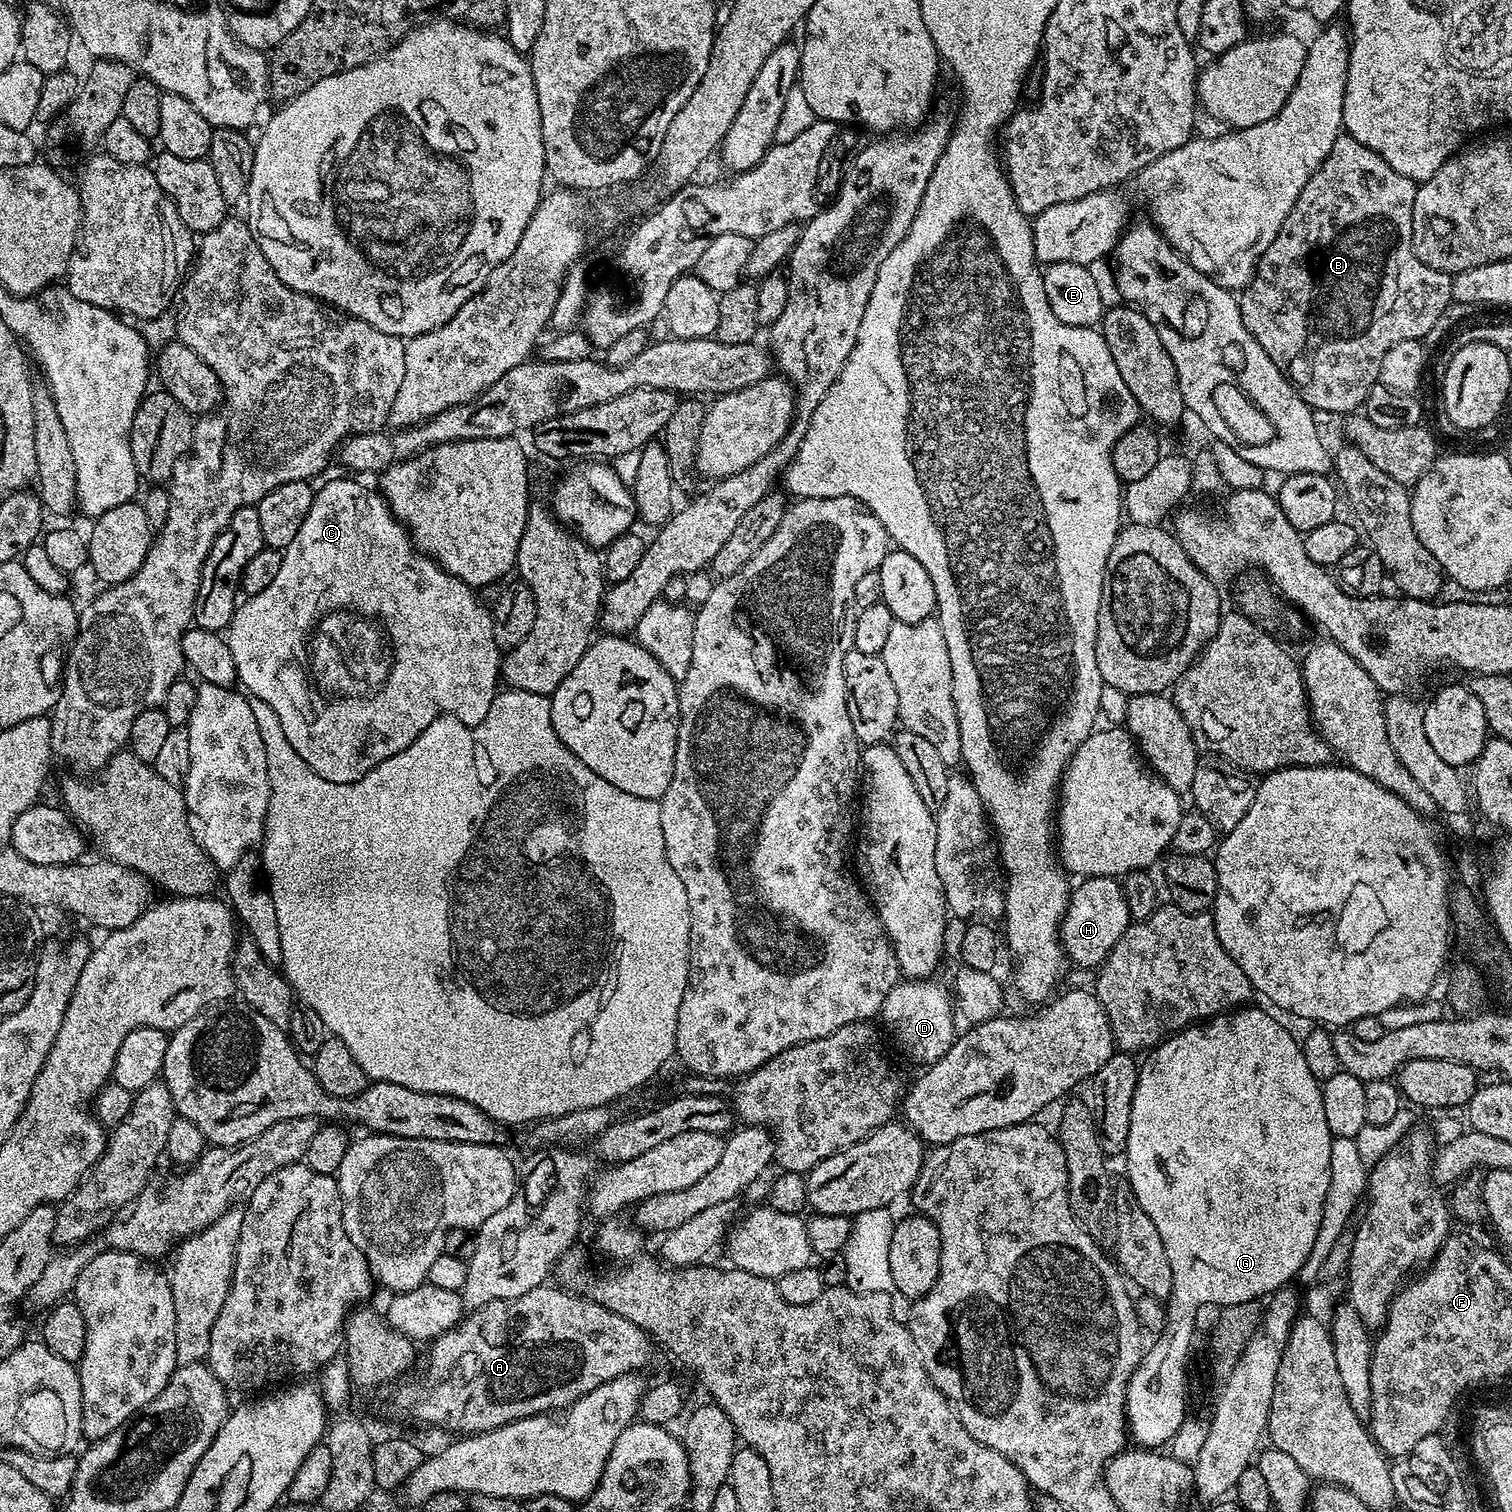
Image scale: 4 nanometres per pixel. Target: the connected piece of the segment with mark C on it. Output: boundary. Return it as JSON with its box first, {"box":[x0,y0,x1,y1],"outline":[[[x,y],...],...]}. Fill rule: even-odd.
{"box":[226,479,502,784],"outline":[[[348,479],[352,480],[332,480],[315,489],[306,522],[302,522],[294,542],[282,549],[282,567],[274,577],[274,582],[270,582],[270,586],[266,586],[262,594],[247,597],[237,607],[226,629],[230,654],[234,654],[239,687],[249,697],[257,701],[260,699],[265,709],[274,712],[278,722],[282,722],[286,742],[290,742],[290,746],[298,750],[310,770],[326,778],[326,782],[335,784],[352,784],[370,770],[374,770],[374,766],[386,762],[386,758],[394,758],[394,754],[406,750],[406,746],[410,746],[410,742],[414,742],[414,738],[418,738],[418,734],[422,734],[422,730],[426,730],[426,726],[430,726],[430,722],[440,716],[458,718],[458,722],[462,722],[467,728],[478,726],[484,721],[486,714],[490,714],[490,706],[502,680],[502,649],[494,642],[492,613],[487,607],[480,605],[480,600],[476,597],[479,595],[472,585],[462,583],[435,560],[416,551],[407,528],[393,516],[379,491],[371,492],[370,489],[363,488],[356,481],[359,479]]]}

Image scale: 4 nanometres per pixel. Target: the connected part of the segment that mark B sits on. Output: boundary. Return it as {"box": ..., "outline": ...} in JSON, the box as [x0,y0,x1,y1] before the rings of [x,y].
{"box":[1239,134,1453,413],"outline":[[[1341,134],[1334,142],[1330,154],[1326,154],[1322,166],[1318,166],[1318,170],[1306,182],[1306,186],[1302,186],[1302,194],[1298,194],[1298,202],[1294,202],[1286,222],[1282,222],[1282,230],[1278,230],[1274,242],[1270,242],[1270,246],[1260,256],[1260,261],[1256,264],[1256,275],[1239,293],[1240,313],[1242,322],[1246,322],[1246,330],[1254,334],[1258,346],[1262,346],[1266,354],[1270,354],[1274,366],[1282,370],[1282,374],[1292,382],[1296,392],[1308,403],[1308,407],[1317,413],[1355,413],[1379,381],[1382,358],[1386,350],[1390,350],[1394,342],[1423,340],[1438,318],[1442,317],[1442,312],[1448,304],[1453,302],[1452,276],[1426,266],[1412,249],[1412,207],[1417,187],[1417,181],[1406,178],[1406,174],[1398,174],[1398,170],[1394,170],[1390,162],[1374,154],[1370,146],[1362,146],[1362,142],[1358,142],[1353,136]]]}

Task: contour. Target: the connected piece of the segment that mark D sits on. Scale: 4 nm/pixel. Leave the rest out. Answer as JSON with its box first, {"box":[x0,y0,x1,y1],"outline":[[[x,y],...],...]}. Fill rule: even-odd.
{"box":[881,979,956,1064],"outline":[[[935,979],[902,980],[891,988],[881,1008],[881,1021],[895,1040],[912,1056],[931,1064],[948,1052],[956,1037],[954,1002],[951,993]]]}

